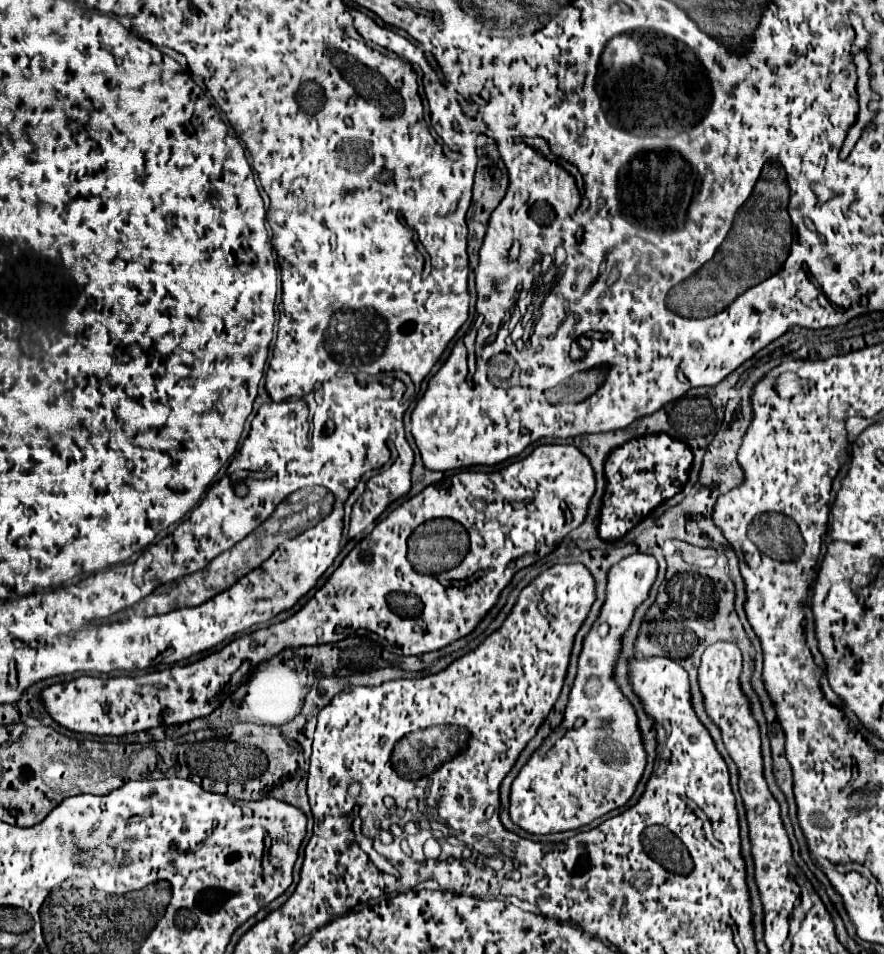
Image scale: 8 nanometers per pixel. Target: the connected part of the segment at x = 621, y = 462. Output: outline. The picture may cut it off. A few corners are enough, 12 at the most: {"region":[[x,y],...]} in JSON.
{"region":[[647,434],[605,460],[597,534],[613,542],[685,486],[693,454]]}

